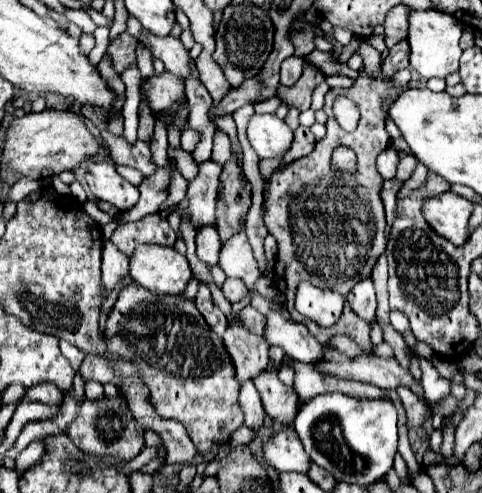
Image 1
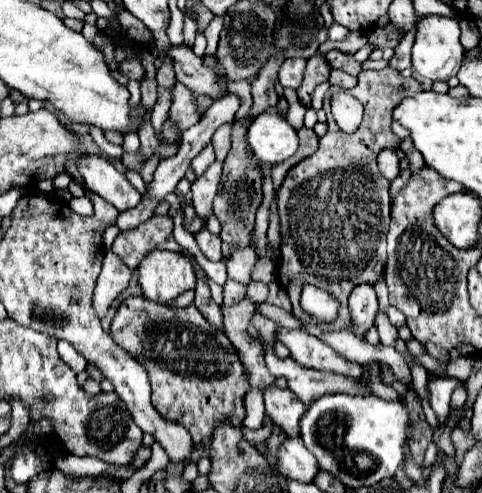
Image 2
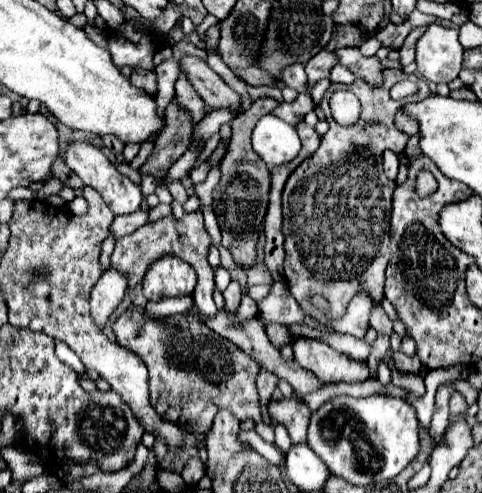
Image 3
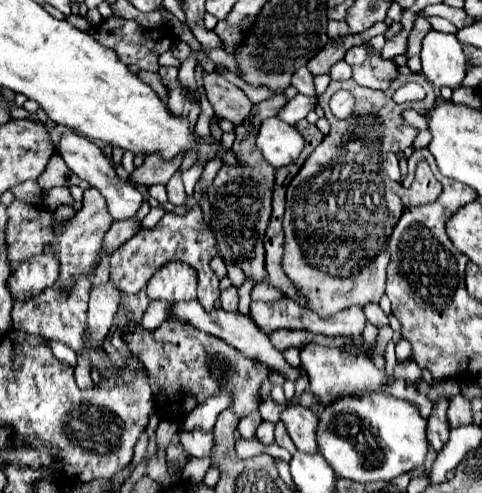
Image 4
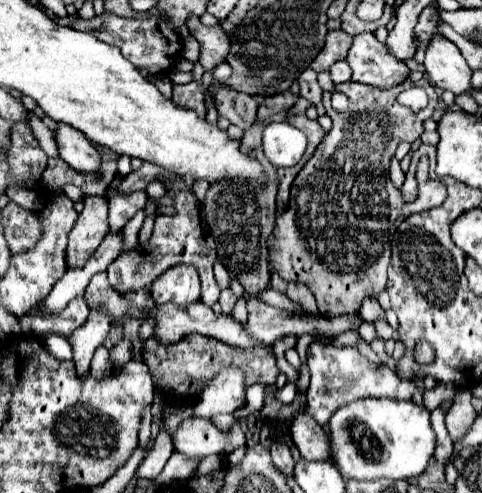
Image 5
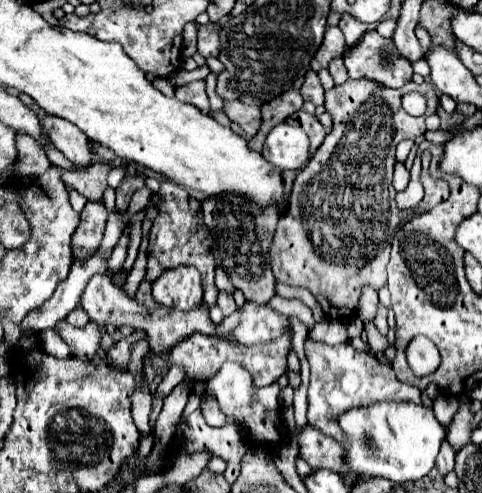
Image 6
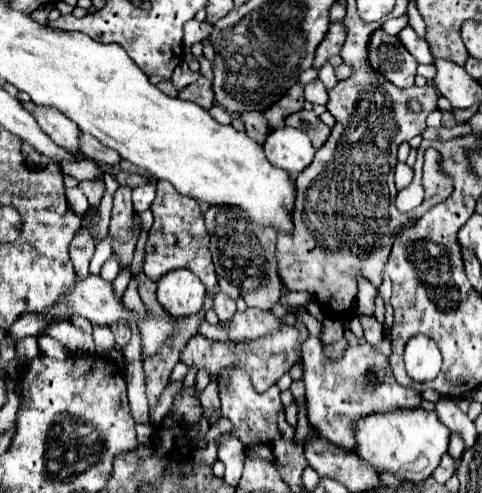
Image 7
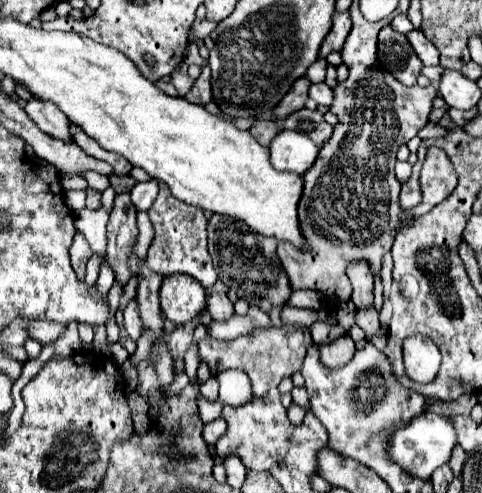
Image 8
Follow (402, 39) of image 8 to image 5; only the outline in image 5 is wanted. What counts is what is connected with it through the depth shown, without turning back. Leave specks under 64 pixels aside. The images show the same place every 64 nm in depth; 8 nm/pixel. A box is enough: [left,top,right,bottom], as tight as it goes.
[346,32,410,88]

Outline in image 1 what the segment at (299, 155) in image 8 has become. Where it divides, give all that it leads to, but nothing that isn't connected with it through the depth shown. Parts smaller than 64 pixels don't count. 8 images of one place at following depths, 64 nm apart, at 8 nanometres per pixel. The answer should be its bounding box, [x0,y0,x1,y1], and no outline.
[248,114,294,158]

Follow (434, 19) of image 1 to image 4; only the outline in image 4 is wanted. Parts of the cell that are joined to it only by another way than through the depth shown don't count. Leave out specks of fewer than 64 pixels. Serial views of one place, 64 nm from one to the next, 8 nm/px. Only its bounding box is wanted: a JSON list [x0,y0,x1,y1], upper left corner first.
[422,32,466,88]

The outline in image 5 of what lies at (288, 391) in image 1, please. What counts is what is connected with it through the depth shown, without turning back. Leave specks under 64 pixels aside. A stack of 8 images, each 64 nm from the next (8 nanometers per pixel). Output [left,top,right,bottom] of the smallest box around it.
[290,414,330,462]

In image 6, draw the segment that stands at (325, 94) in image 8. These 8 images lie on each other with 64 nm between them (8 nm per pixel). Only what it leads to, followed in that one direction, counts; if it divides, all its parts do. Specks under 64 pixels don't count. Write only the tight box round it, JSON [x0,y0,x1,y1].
[300,70,324,106]

